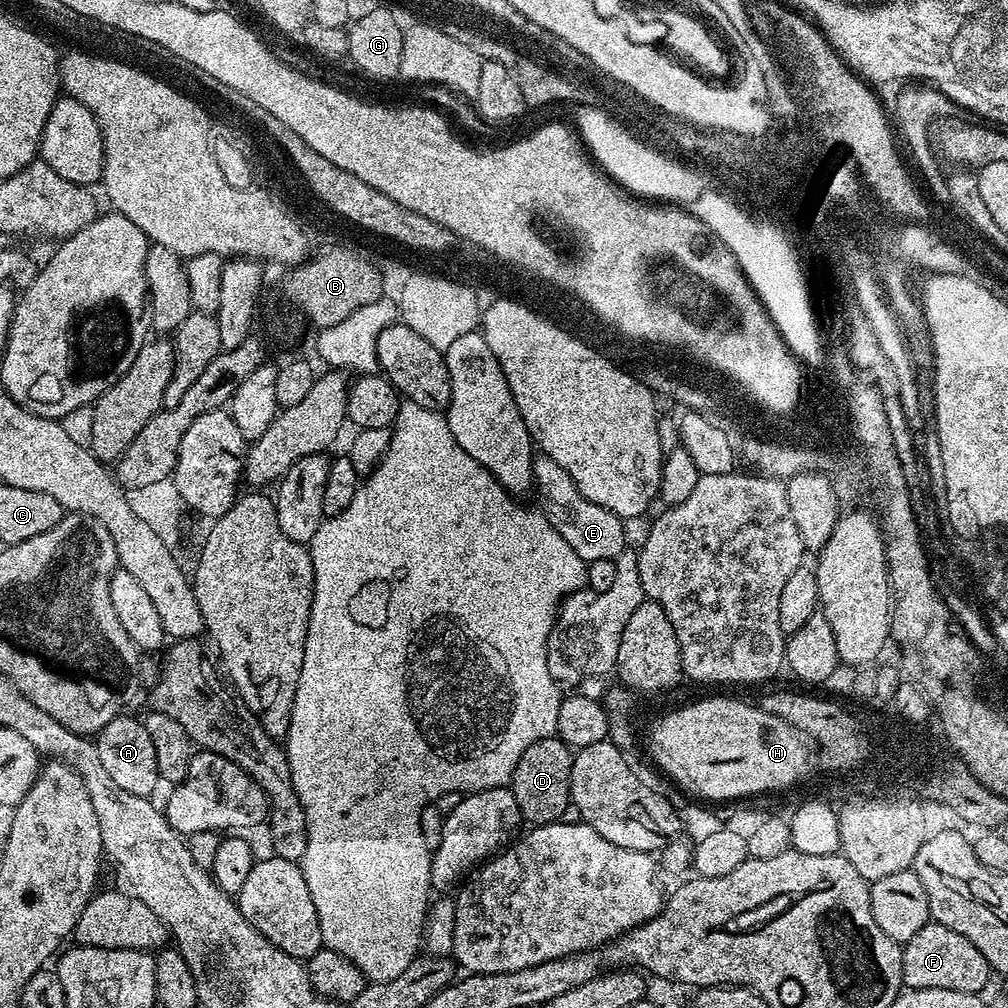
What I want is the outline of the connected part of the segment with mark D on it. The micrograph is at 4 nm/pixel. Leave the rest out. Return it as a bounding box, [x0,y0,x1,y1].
[510,735,573,825]

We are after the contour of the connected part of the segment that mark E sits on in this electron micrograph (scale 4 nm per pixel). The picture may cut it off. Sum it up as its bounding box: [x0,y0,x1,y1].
[532,454,625,562]

